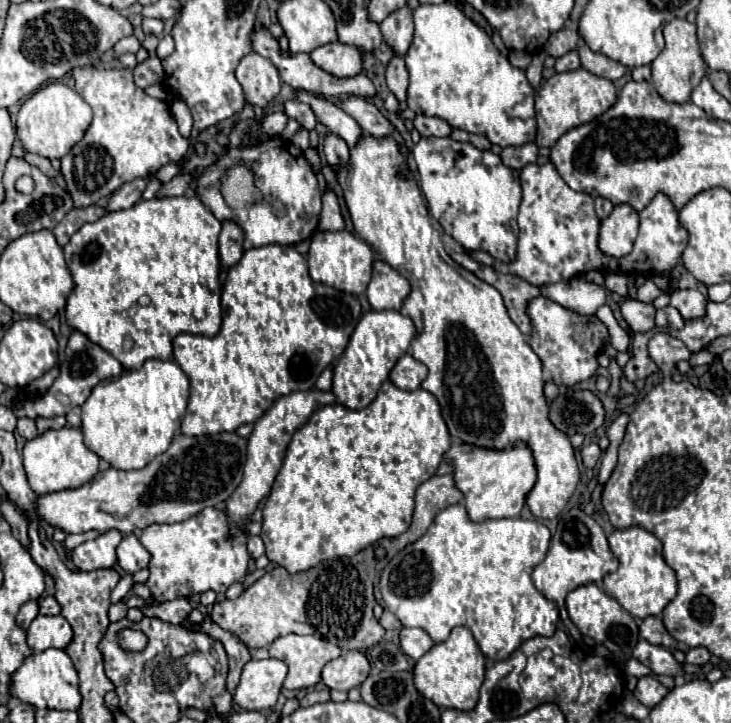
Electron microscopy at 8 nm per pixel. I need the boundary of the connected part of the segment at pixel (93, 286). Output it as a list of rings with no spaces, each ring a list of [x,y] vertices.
[[[181,195],[181,197],[163,197],[163,199],[151,199],[151,201],[141,201],[133,205],[131,209],[125,211],[115,211],[107,213],[103,219],[95,223],[85,223],[69,241],[65,251],[65,261],[69,265],[69,271],[73,275],[75,287],[67,299],[67,323],[85,333],[93,343],[101,345],[105,351],[109,351],[125,369],[139,369],[147,359],[171,359],[173,357],[173,337],[179,333],[197,333],[205,337],[213,337],[219,329],[211,329],[205,323],[205,307],[211,291],[219,289],[219,251],[217,251],[217,239],[221,233],[221,223],[215,219],[215,215],[199,201],[195,195]]]

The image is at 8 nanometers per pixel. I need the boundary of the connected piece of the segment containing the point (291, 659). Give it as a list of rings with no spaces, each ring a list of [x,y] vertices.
[[[285,635],[285,637],[279,637],[271,643],[269,655],[273,659],[281,659],[287,663],[289,673],[287,673],[283,687],[297,691],[297,689],[313,689],[321,681],[321,669],[331,659],[337,659],[341,655],[341,649],[337,645],[325,641],[325,639],[317,639],[311,635]]]

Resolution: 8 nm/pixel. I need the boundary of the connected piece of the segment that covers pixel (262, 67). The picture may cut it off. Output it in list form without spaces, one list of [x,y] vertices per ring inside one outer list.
[[[255,51],[245,55],[237,65],[237,81],[243,87],[245,101],[259,107],[267,107],[281,89],[277,67]]]

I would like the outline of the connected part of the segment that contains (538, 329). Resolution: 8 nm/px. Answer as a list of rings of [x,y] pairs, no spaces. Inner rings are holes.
[[[539,297],[529,303],[529,317],[535,323],[533,325],[533,337],[531,337],[531,349],[539,355],[543,367],[553,375],[553,381],[557,385],[575,385],[579,381],[589,379],[597,371],[597,353],[605,347],[609,333],[605,325],[595,317],[583,317],[575,315],[575,311],[567,311],[559,303]]]

